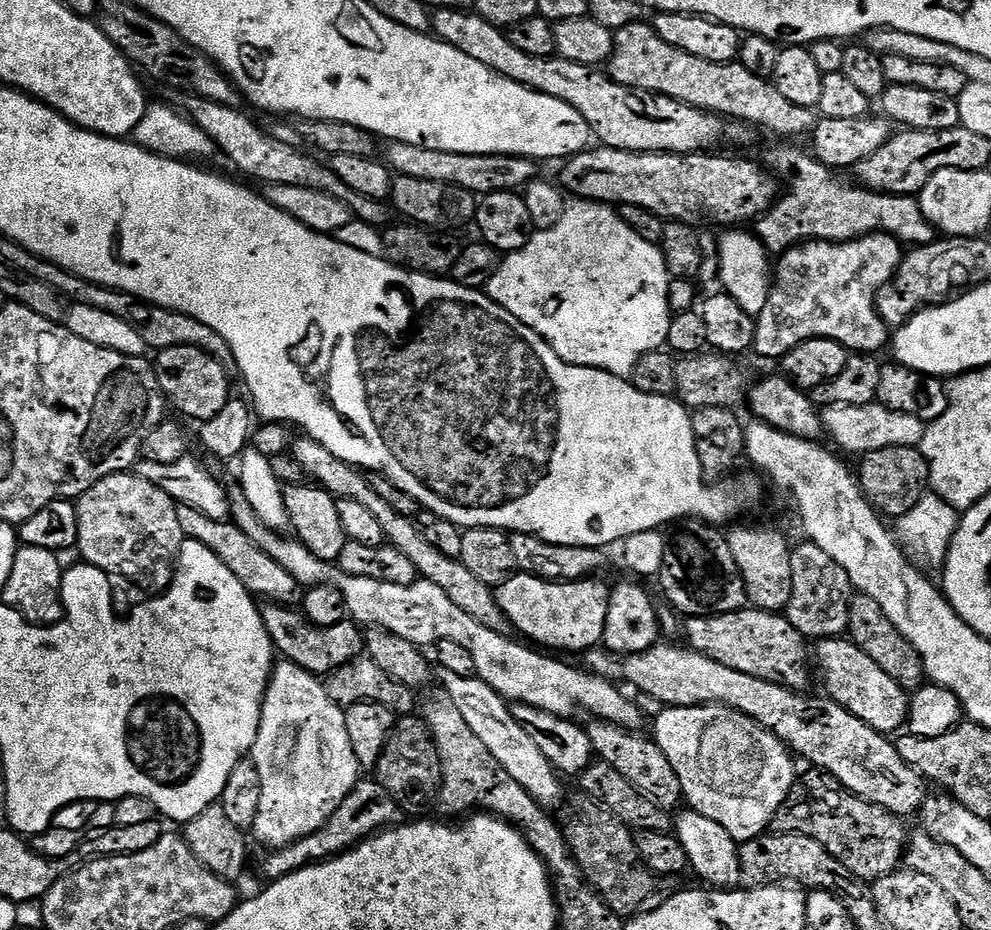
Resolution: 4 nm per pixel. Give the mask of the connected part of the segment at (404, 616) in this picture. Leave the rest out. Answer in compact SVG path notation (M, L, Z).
M233 495L231 502L231 519L263 552L270 554L270 558L274 558L282 570L290 570L290 574L294 574L300 584L311 586L332 583L342 598L346 598L349 617L357 624L384 628L390 634L398 634L398 638L406 638L406 642L417 646L431 646L443 640L460 643L474 657L476 676L509 702L534 706L555 716L569 718L575 717L579 708L585 708L589 717L597 720L609 720L611 724L620 724L629 730L641 727L642 713L639 706L629 697L627 700L616 689L619 687L613 681L593 676L580 666L571 668L555 660L560 659L555 655L545 654L512 636L494 634L494 630L482 626L482 622L474 622L466 610L454 606L442 586L434 586L434 582L419 578L410 586L394 586L374 578L348 576L329 561L314 558L314 554L310 554L310 550L306 550L306 546L299 540L287 540L284 534L266 527L243 495Z

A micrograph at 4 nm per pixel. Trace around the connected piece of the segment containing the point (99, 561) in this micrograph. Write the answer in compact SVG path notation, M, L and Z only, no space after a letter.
M135 471L115 472L112 476L102 478L102 482L94 482L94 486L90 486L90 490L86 490L75 501L75 506L78 518L76 546L81 550L83 563L107 572L109 577L125 576L140 584L146 583L152 576L155 591L160 594L171 586L170 573L177 563L180 547L184 545L186 537L178 522L178 505L170 498L170 494L166 494L166 490L154 486L154 482L146 482L146 478L137 476Z

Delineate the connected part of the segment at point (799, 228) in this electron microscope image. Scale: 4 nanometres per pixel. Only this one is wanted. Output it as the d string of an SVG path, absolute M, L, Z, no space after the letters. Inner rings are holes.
M772 148L768 152L768 164L788 187L788 193L785 196L783 193L754 224L756 239L769 253L779 254L806 240L857 240L871 232L886 232L904 246L923 246L937 239L937 229L922 214L916 196L891 196L872 192L855 182L847 184L805 149L803 152L800 148Z

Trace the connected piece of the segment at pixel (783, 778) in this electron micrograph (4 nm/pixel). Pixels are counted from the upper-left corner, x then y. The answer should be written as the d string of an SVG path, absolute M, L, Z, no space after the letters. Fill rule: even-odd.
M699 704L689 708L665 707L660 715L655 717L654 724L656 724L656 733L654 733L656 744L662 750L662 754L666 754L666 758L670 758L670 766L674 766L674 774L678 774L678 782L682 782L684 800L691 811L710 818L710 822L718 822L718 826L722 826L722 830L726 830L726 834L730 834L730 838L737 842L753 840L771 829L772 819L778 806L782 806L782 802L786 802L786 794L790 794L793 784L797 781L791 765L793 753L774 733L767 732L765 728L754 723L746 714L735 712L733 708L728 708L724 704Z

